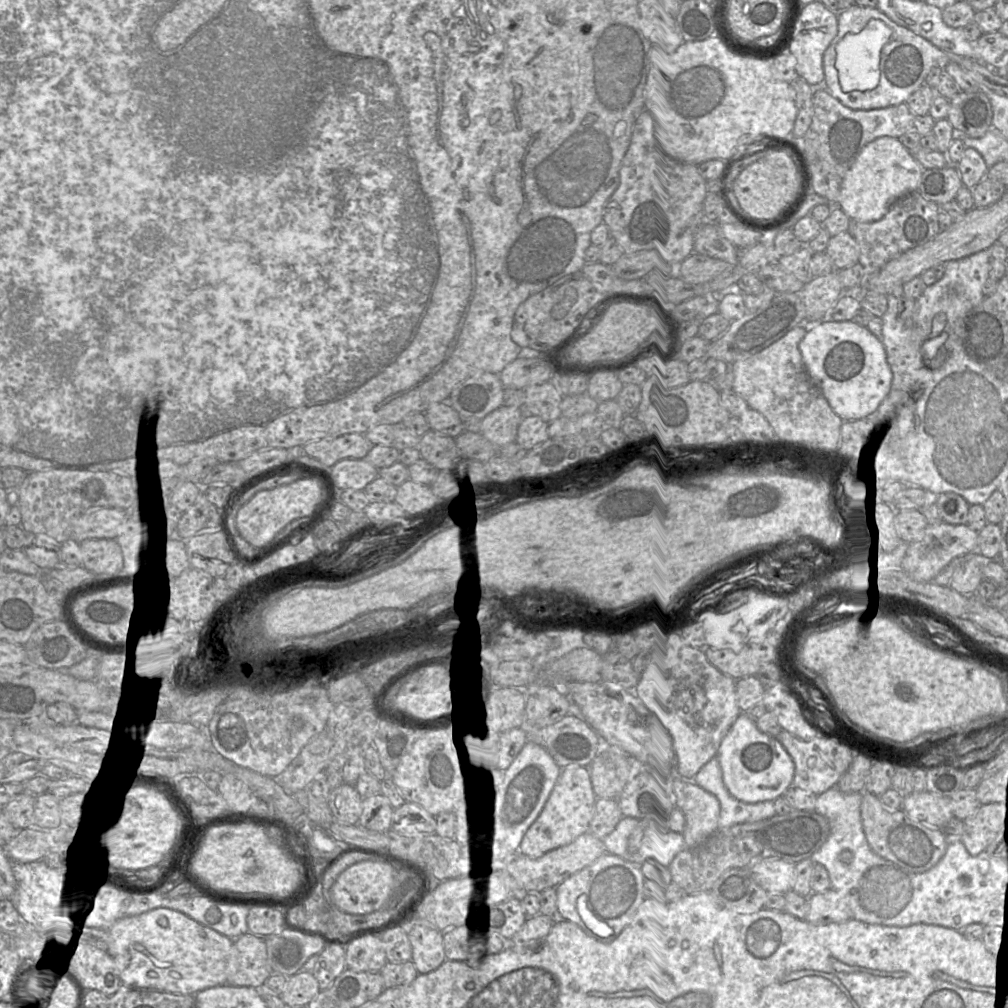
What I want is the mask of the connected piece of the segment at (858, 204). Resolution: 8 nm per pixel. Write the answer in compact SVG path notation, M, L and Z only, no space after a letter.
M877 138L862 149L854 164L843 176L837 205L851 220L878 221L894 202L917 191L924 169L898 138Z

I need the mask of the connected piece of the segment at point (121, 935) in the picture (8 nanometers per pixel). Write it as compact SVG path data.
M168 908L117 920L107 927L105 950L117 965L124 986L138 990L194 996L207 988L226 985L239 969L233 939Z

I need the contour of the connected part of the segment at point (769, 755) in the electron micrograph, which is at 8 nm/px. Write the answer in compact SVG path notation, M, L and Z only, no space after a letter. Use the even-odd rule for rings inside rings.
M745 712L737 717L722 739L716 758L725 787L744 803L774 801L792 785L795 765L791 756L775 737L761 732Z

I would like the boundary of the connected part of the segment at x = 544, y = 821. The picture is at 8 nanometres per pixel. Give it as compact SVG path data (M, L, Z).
M571 765L562 768L543 810L524 834L519 854L529 858L540 858L549 851L572 843L578 836L588 832L596 800L587 767Z

